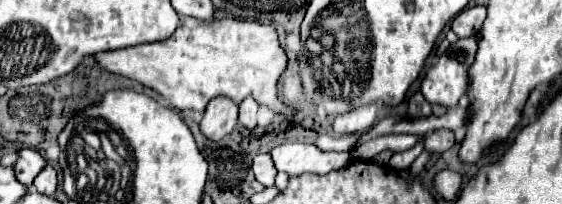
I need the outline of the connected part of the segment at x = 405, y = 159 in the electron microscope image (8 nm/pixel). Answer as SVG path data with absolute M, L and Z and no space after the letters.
M420 137L420 141L418 141L412 149L402 151L402 153L394 153L392 159L388 161L388 167L390 167L392 171L406 171L406 169L412 165L412 161L422 153L422 145L424 145L422 139L424 139L424 137Z

